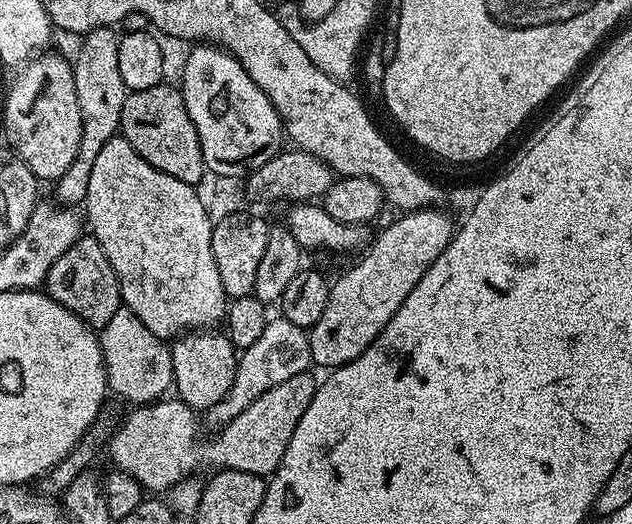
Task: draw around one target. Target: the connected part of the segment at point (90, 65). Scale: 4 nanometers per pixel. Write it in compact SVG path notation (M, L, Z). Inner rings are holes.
M96 28L80 37L81 45L77 48L77 57L72 57L75 94L79 98L79 114L83 122L83 134L79 142L79 154L71 162L71 170L63 178L55 181L57 188L56 203L77 206L87 194L87 178L91 178L91 166L103 146L113 136L118 135L123 114L123 102L127 89L123 77L119 74L119 36L113 28Z

